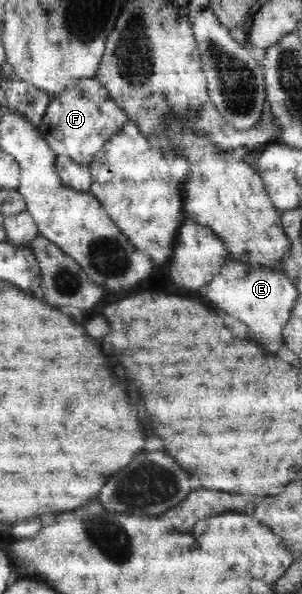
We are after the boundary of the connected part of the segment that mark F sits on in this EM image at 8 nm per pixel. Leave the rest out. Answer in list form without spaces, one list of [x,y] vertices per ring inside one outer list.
[[[81,78],[72,86],[52,95],[45,115],[38,125],[38,130],[53,151],[57,154],[67,154],[75,163],[89,165],[97,151],[121,131],[128,123],[124,109],[111,99],[109,92],[97,78]]]

